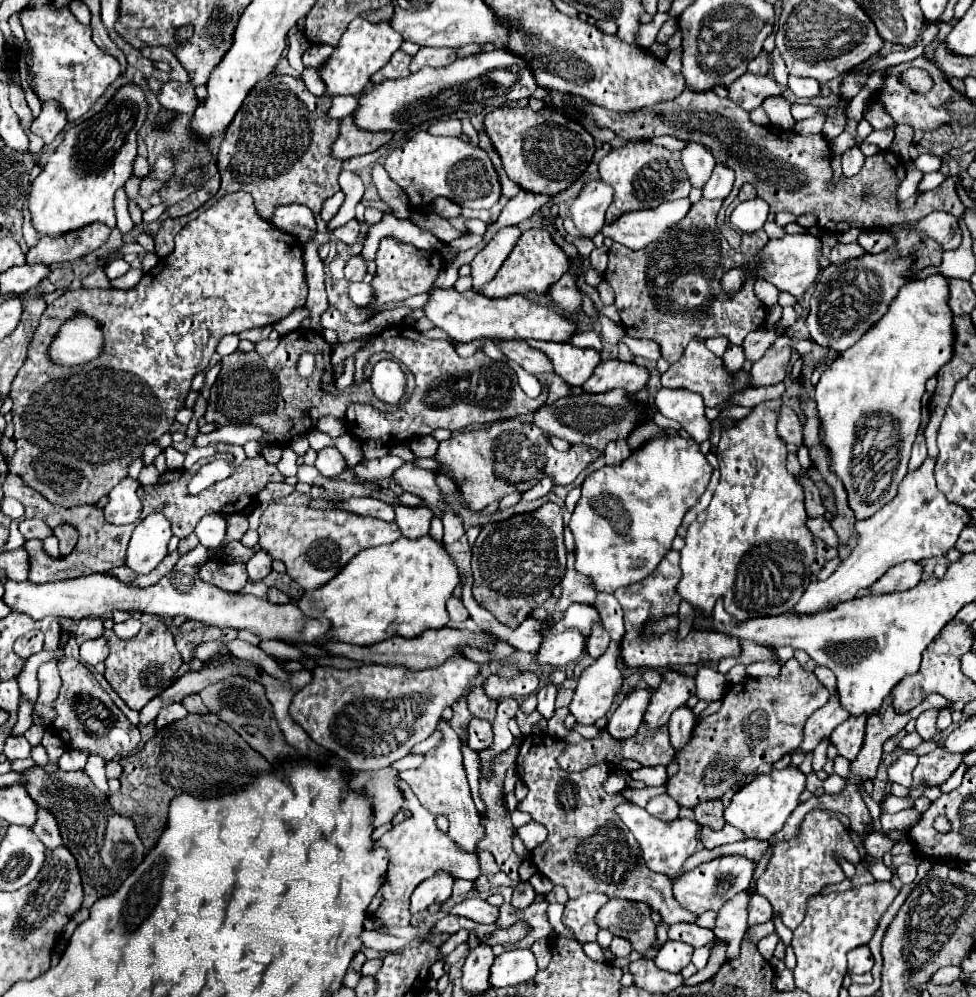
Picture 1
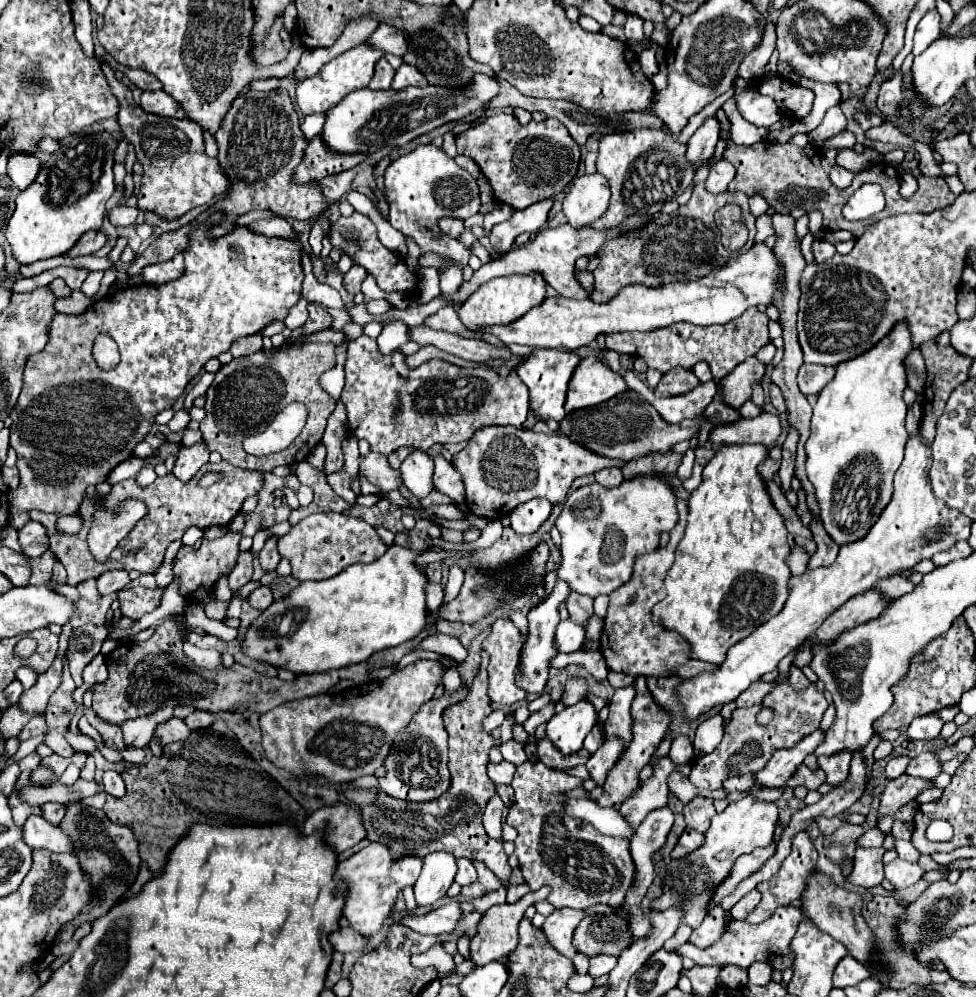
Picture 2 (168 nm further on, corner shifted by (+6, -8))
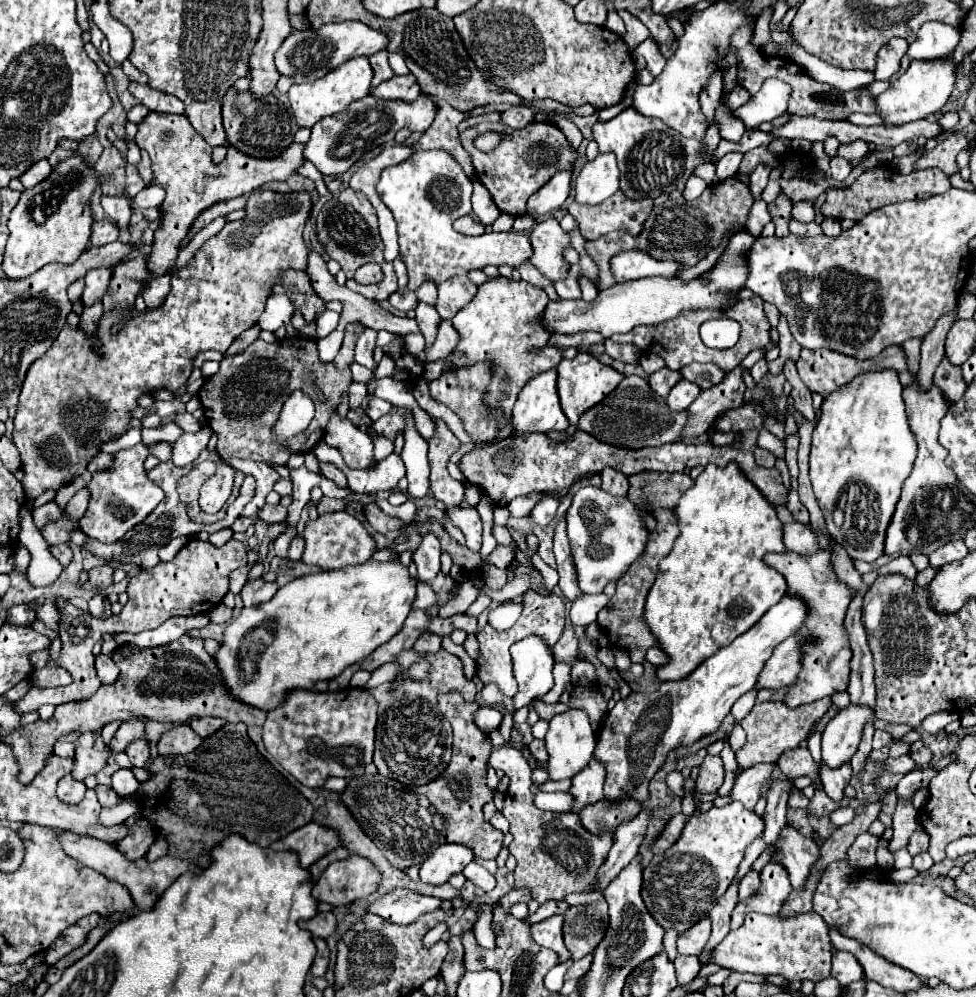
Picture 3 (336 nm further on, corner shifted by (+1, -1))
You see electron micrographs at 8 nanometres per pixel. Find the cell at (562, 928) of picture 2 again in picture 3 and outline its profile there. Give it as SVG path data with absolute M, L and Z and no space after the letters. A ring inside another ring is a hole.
M551 916L543 922L537 922L533 924L533 940L545 948L551 948L555 950L557 954L561 954L561 962L569 960L571 954L569 954L569 948L565 946L563 942L563 922L565 922L565 916Z

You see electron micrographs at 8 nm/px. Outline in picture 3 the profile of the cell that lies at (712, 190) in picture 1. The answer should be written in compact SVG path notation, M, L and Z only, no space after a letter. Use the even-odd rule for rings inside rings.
M725 154L725 156L715 164L715 166L717 166L717 178L719 178L719 180L727 180L727 178L735 176L741 158L743 158L743 154Z

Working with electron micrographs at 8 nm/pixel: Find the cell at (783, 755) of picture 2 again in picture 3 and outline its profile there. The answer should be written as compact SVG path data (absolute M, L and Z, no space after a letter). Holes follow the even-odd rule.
M757 764L753 768L747 768L743 770L737 780L735 780L735 786L731 790L731 798L733 800L739 800L745 804L745 808L753 808L759 798L763 796L763 786L769 786L771 784L771 774L775 770L777 764Z

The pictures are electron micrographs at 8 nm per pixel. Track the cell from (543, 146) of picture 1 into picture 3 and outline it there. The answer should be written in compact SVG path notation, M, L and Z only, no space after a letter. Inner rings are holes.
M485 120L477 126L471 126L471 128L463 130L459 134L459 140L461 140L463 148L473 158L473 166L475 166L479 182L491 192L499 210L507 212L507 214L513 214L513 216L527 214L527 208L525 208L527 198L531 194L535 194L541 186L545 186L557 172L571 170L575 166L577 156L579 156L579 152L567 142L565 134L551 122L531 122L529 126L525 126L521 130L515 130L515 128L509 128L507 124L503 124L501 120L497 120L497 122ZM487 130L509 134L511 138L505 140L493 152L479 152L473 146L473 140L475 140L477 134L487 132Z

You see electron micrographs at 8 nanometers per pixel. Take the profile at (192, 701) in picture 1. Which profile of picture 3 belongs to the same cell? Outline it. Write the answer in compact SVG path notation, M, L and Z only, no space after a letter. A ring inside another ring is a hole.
M203 716L203 718L193 718L189 724L201 738L205 738L205 736L213 734L217 728L221 728L225 724L225 720L213 718L213 716Z

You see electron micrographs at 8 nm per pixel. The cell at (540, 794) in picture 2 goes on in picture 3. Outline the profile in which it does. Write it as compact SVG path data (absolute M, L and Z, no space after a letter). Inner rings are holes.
M501 748L495 750L493 756L489 758L491 766L503 770L511 784L509 790L505 794L505 808L503 814L509 820L511 828L509 832L513 834L513 842L509 844L509 852L517 858L517 868L515 868L515 888L529 888L533 900L537 900L539 904L543 904L545 900L563 900L567 894L573 892L591 892L597 884L599 884L599 868L605 864L607 860L607 850L611 850L613 846L613 832L605 830L603 834L593 834L589 832L581 820L579 814L559 814L559 812L543 812L535 806L533 802L533 794L531 794L531 770L529 764L521 758L519 750L513 748Z

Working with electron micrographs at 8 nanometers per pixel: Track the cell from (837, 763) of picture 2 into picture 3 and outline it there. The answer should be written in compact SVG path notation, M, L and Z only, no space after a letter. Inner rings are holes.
M821 762L821 784L833 800L843 798L843 790L849 784L849 780L851 780L851 764L849 762L845 762L839 768L829 768L825 762Z

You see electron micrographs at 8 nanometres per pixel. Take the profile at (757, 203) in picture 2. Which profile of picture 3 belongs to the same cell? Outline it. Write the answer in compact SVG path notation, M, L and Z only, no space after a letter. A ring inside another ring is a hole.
M761 164L749 176L749 188L751 188L751 194L753 194L755 200L761 200L761 194L763 194L763 190L767 186L767 180L769 180L769 172L771 172L771 168L767 164Z

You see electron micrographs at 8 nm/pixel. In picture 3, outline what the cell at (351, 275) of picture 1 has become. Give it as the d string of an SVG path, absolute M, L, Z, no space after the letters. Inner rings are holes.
M373 262L363 264L361 268L357 268L357 272L355 272L353 278L359 284L375 284L377 280L381 280L381 266L373 264Z

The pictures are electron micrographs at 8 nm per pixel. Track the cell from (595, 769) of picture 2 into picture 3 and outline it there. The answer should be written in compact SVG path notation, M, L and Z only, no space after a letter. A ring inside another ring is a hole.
M595 756L577 776L573 776L573 786L569 790L577 798L577 808L573 808L573 812L579 812L585 804L593 804L603 798L605 776L605 764Z

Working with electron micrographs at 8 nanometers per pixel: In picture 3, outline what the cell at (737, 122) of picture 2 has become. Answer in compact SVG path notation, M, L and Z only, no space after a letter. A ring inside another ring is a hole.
M737 86L737 88L729 94L729 104L727 104L727 106L729 106L729 108L733 108L733 110L737 110L737 108L741 106L741 102L745 102L745 100L747 100L747 96L749 96L749 94L747 94L743 88L739 88L739 86Z

